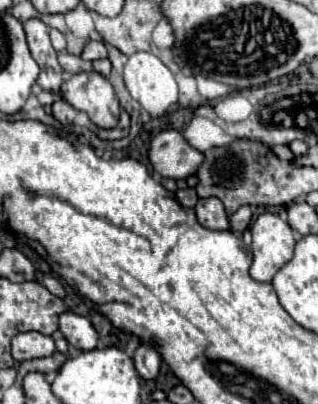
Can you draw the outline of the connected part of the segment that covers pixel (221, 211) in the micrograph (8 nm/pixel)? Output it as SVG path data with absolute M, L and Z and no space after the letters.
M217 198L199 200L195 204L195 212L197 212L199 222L211 230L227 230L229 228L229 216Z

